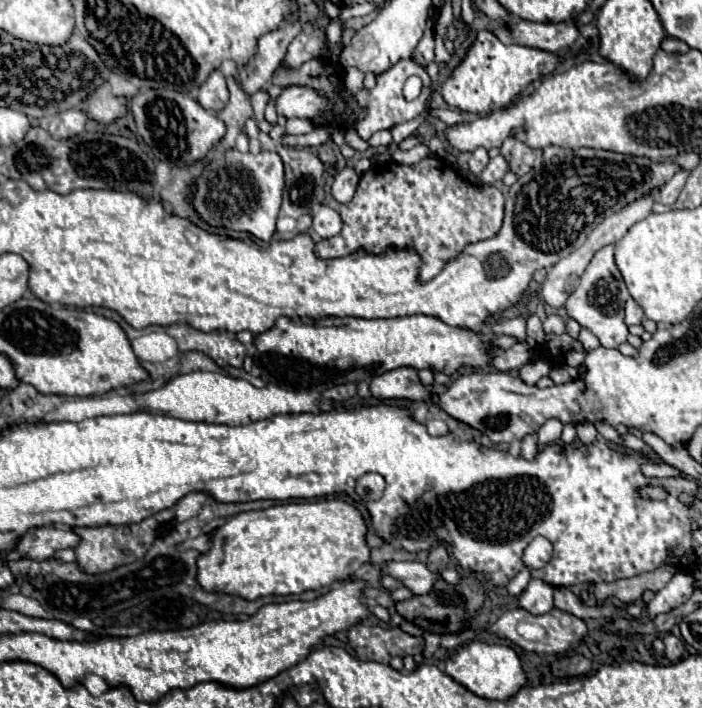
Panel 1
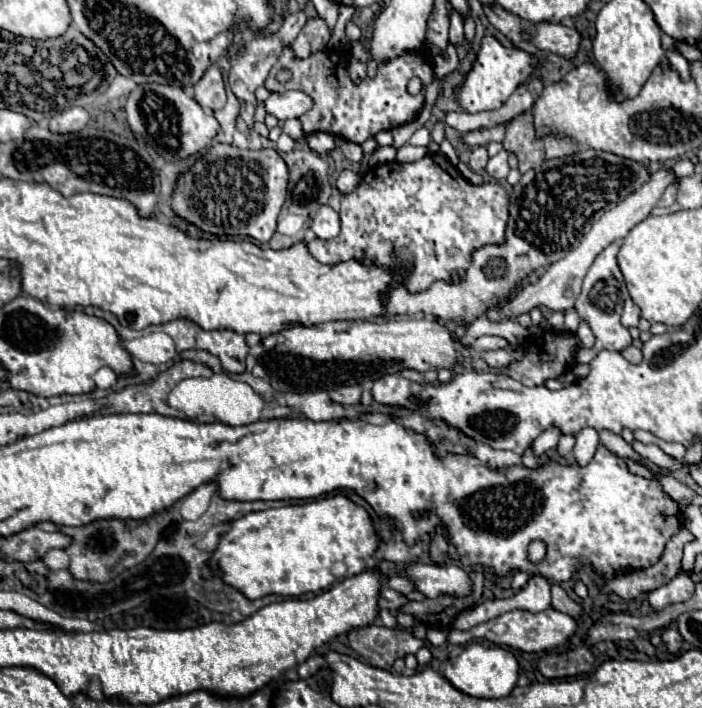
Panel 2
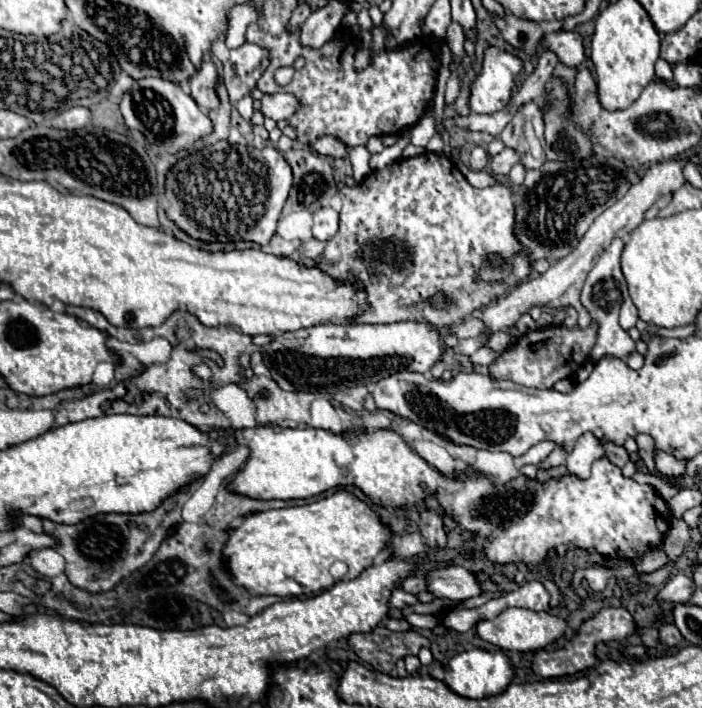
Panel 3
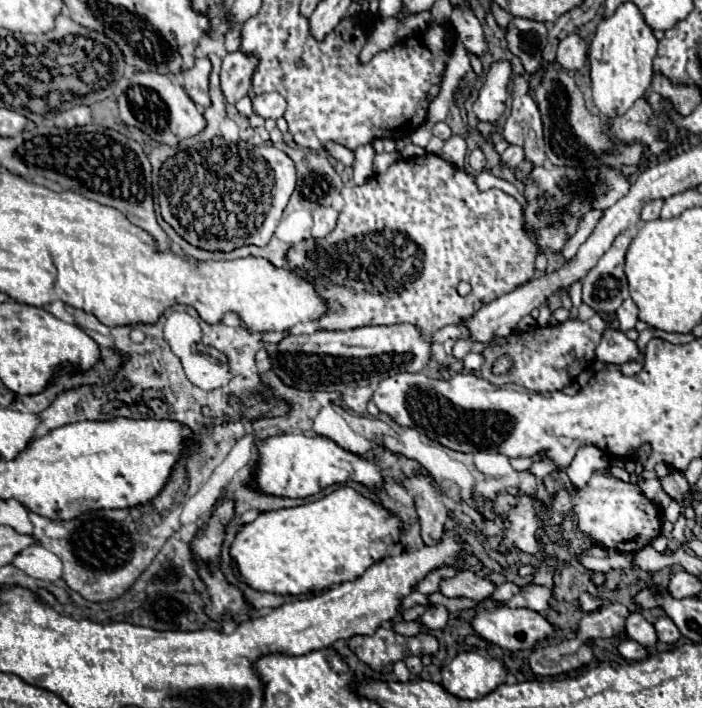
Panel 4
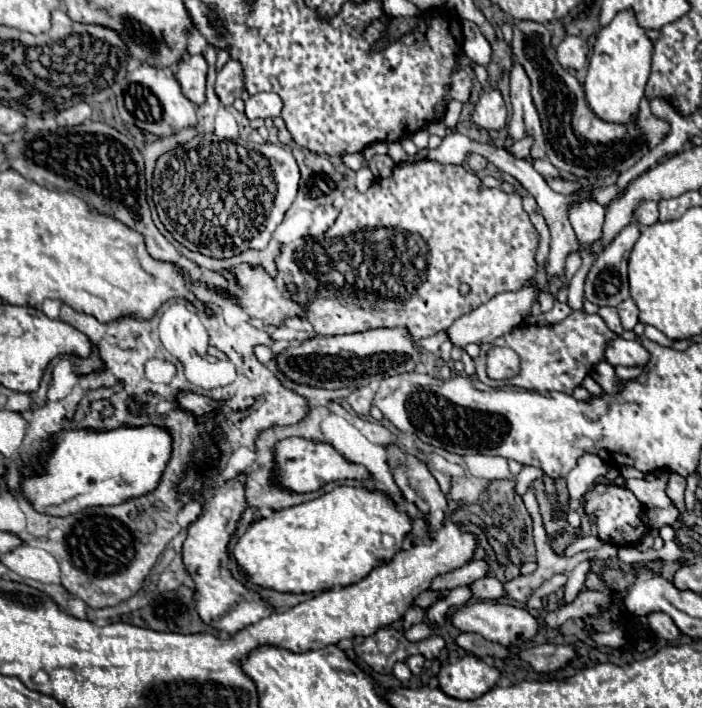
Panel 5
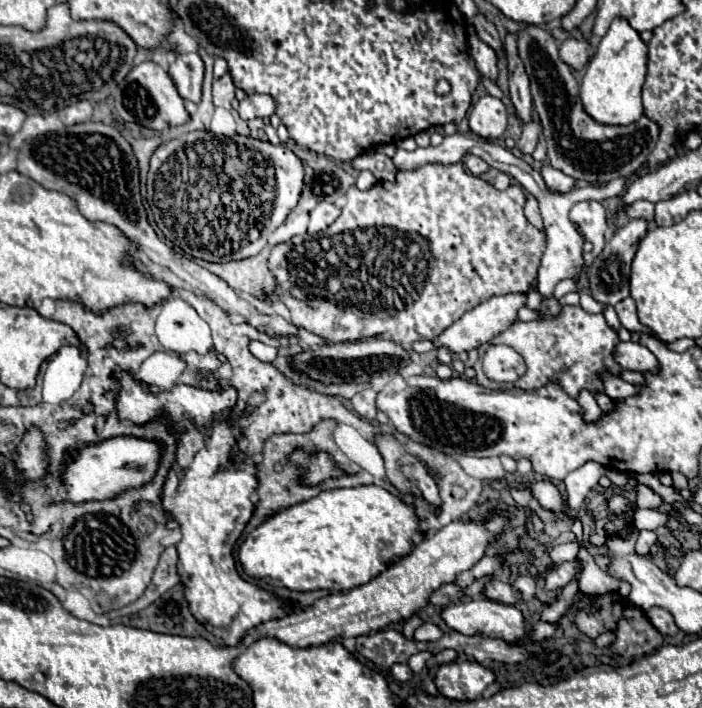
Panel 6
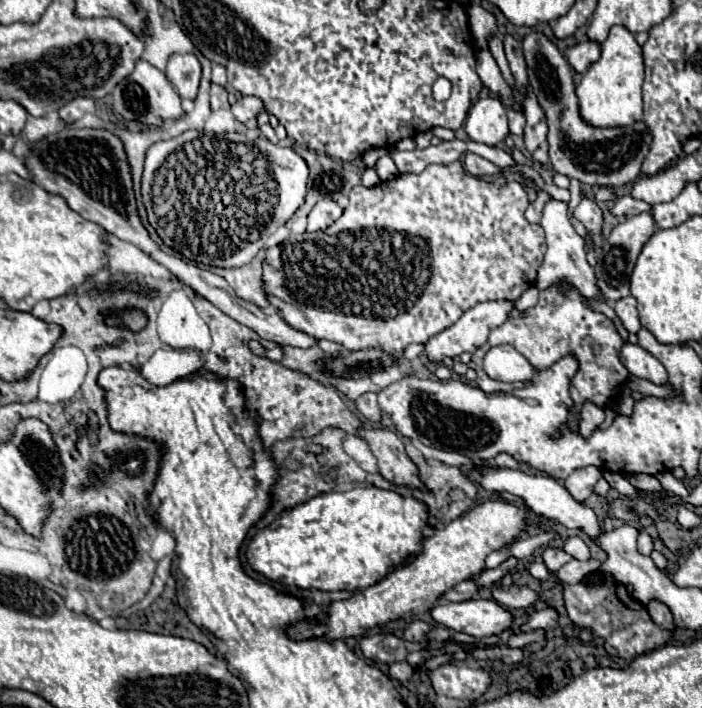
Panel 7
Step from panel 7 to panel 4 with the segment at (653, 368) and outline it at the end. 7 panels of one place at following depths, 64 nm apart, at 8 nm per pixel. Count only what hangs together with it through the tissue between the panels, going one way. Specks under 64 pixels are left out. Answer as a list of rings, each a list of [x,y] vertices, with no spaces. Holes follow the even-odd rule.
[[[606,328],[602,342],[596,350],[596,360],[602,360],[606,364],[626,364],[626,362],[634,362],[640,360],[642,352],[636,346],[636,342],[628,340],[624,336],[624,332]]]

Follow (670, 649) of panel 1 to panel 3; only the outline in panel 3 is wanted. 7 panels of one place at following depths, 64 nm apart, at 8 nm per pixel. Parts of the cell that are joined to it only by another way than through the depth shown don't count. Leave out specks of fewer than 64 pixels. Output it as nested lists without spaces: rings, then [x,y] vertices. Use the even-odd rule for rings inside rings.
[[[666,622],[666,624],[662,624],[658,628],[658,632],[660,632],[660,640],[664,644],[668,644],[668,646],[678,646],[682,642],[682,634],[678,632],[678,628],[674,624],[668,624]]]

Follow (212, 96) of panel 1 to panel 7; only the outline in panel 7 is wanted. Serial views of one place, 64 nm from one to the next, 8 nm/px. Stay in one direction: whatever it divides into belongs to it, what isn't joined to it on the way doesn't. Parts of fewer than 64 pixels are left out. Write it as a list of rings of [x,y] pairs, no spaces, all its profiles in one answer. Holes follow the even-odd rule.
[[[172,54],[166,66],[166,78],[172,82],[180,98],[196,98],[200,84],[200,62],[194,54]]]

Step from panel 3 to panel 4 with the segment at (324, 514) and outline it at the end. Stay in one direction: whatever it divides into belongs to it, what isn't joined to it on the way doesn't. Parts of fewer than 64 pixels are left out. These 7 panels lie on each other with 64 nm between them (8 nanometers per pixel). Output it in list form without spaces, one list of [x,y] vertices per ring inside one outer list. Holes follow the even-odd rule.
[[[340,486],[334,492],[322,496],[320,500],[260,514],[254,522],[244,524],[230,546],[230,556],[234,558],[242,580],[262,592],[274,594],[310,594],[320,592],[342,582],[360,578],[374,562],[380,562],[388,554],[386,542],[396,544],[402,534],[402,520],[386,510],[382,504],[372,502],[350,486]]]

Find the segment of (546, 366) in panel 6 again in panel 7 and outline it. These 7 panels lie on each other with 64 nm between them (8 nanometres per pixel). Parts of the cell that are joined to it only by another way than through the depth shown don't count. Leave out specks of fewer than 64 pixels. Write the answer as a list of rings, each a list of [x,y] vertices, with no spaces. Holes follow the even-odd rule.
[[[560,282],[560,284],[566,284],[568,288],[562,290],[558,284],[554,284],[546,290],[542,290],[538,304],[534,308],[526,310],[524,316],[508,318],[500,328],[492,330],[488,342],[472,354],[472,362],[474,362],[474,370],[478,374],[478,378],[476,378],[478,388],[484,390],[486,394],[494,394],[494,392],[512,392],[516,386],[498,382],[498,380],[492,380],[486,376],[486,372],[482,370],[482,358],[490,348],[502,346],[502,344],[512,344],[522,356],[526,356],[526,360],[532,366],[552,366],[560,356],[574,354],[580,362],[580,370],[570,382],[570,398],[572,398],[574,406],[568,414],[566,424],[558,430],[558,434],[564,434],[564,430],[578,430],[576,424],[580,422],[580,408],[584,402],[592,402],[596,406],[606,406],[610,398],[616,398],[618,388],[628,382],[630,372],[620,362],[620,350],[624,346],[624,340],[618,334],[618,330],[614,328],[612,320],[606,318],[602,312],[592,310],[588,306],[586,298],[582,298],[582,294],[572,284],[568,284],[568,282]]]

